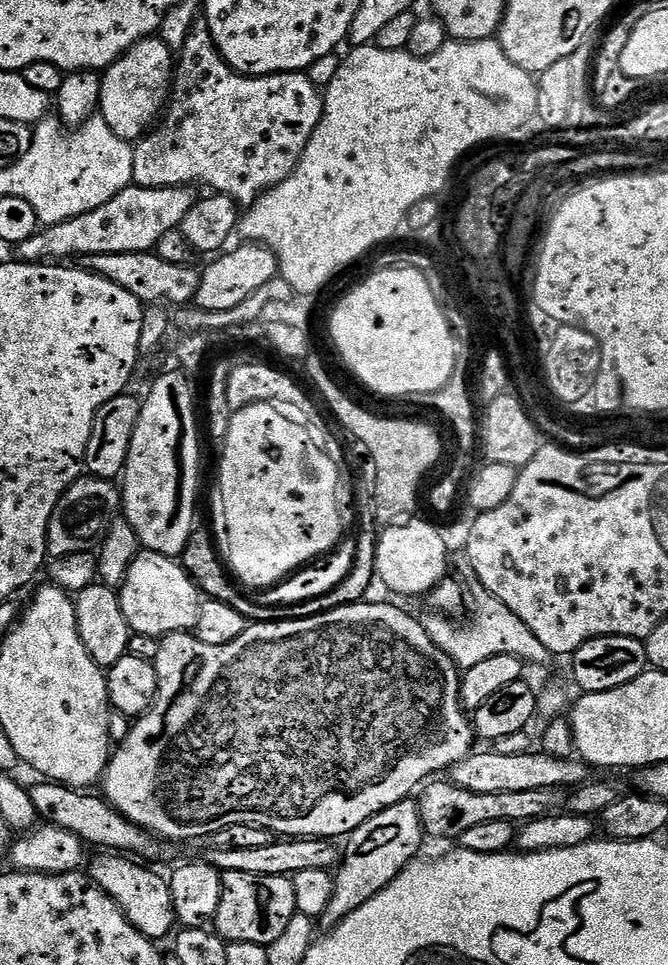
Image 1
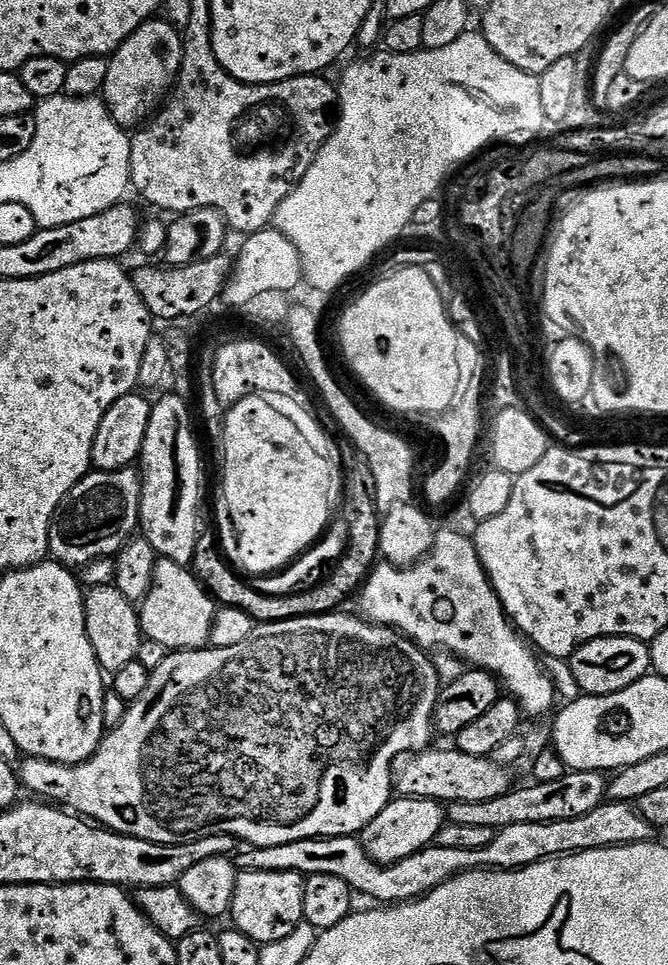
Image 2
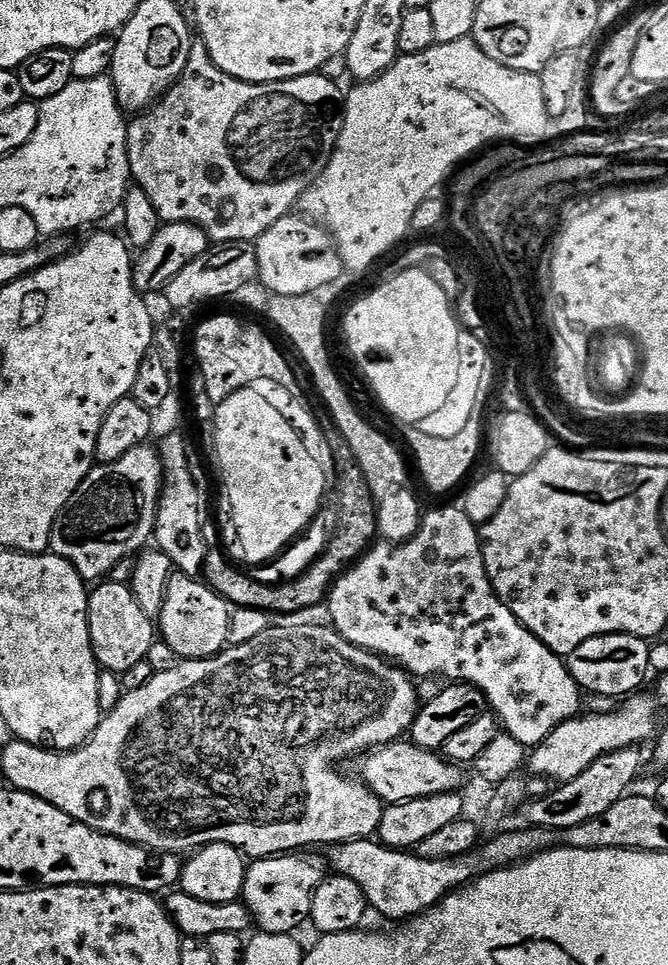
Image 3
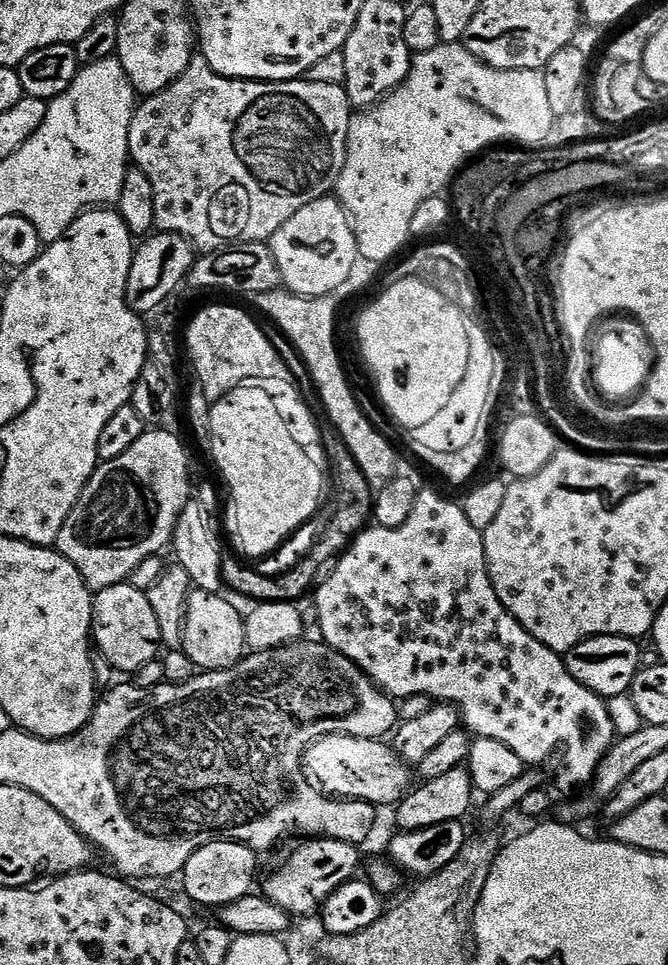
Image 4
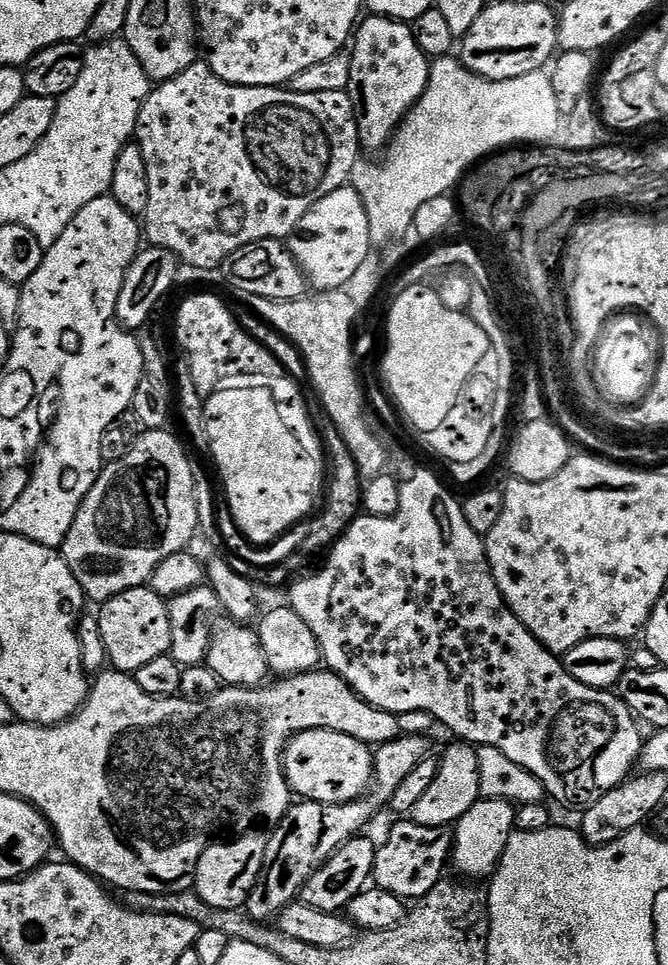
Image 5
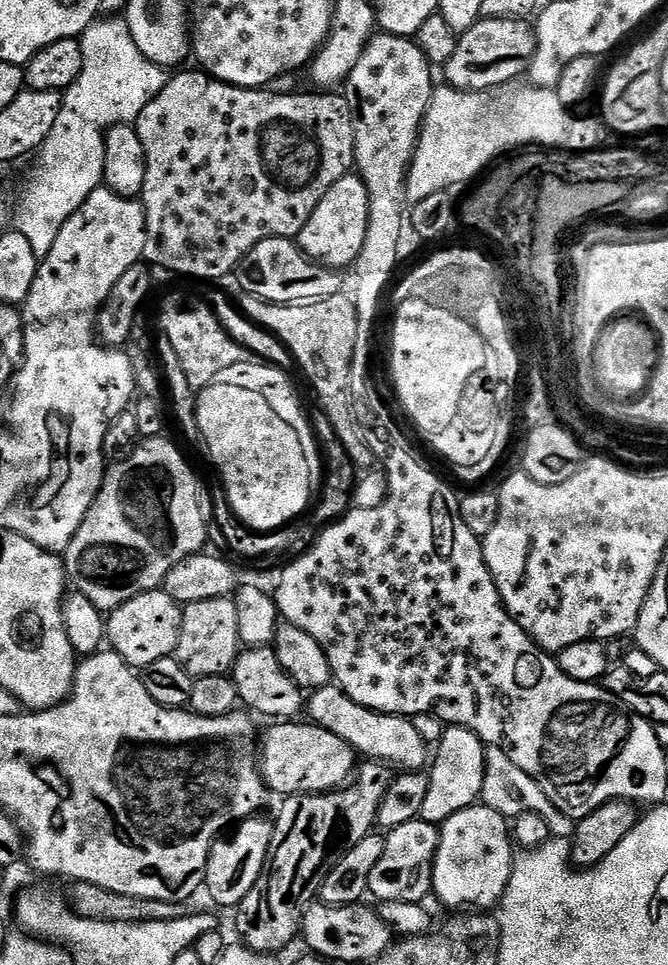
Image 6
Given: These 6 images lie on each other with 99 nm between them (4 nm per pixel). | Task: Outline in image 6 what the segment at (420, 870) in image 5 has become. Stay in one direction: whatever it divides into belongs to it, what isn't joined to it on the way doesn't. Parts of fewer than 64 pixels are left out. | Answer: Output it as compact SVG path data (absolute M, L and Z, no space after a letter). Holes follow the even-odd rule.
M411 820L402 826L387 829L384 836L382 858L374 865L368 883L368 896L376 902L414 902L427 901L432 892L432 867L438 854L440 830L437 825L425 820Z

